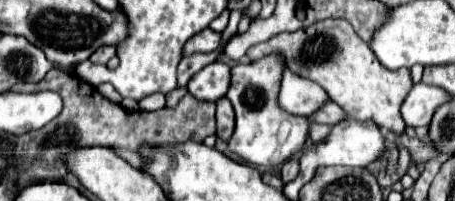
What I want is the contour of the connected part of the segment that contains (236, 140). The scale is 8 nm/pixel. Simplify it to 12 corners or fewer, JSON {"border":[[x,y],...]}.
{"border":[[277,53],[231,67],[229,149],[275,167],[307,141],[309,117],[277,105]]}

